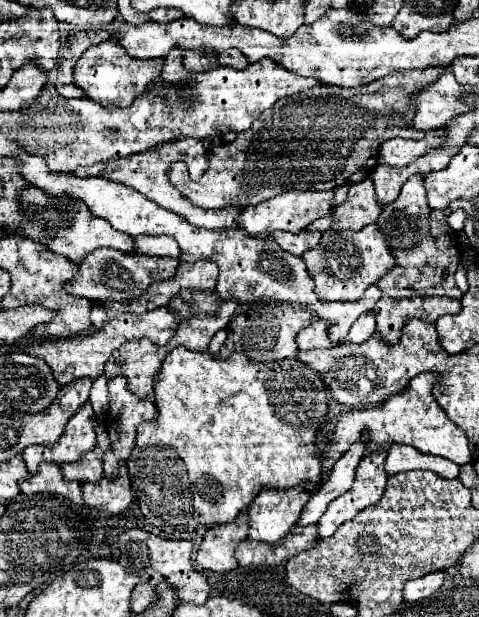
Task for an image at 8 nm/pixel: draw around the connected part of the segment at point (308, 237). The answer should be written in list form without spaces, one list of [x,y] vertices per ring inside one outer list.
[[[314,231],[314,233],[272,233],[274,241],[288,253],[292,255],[302,255],[306,249],[314,249],[318,247],[320,243],[320,233]]]

